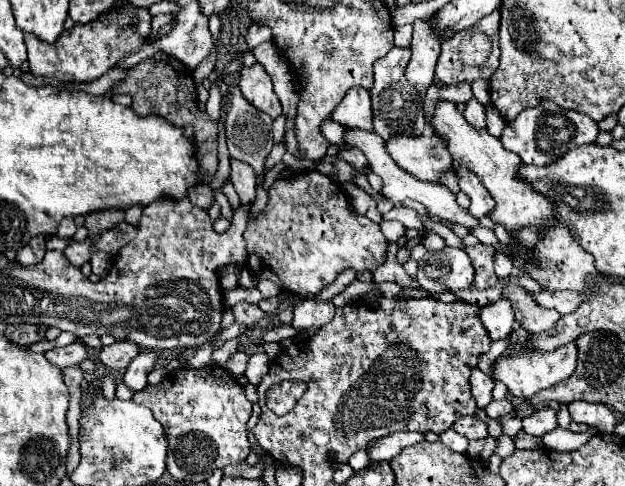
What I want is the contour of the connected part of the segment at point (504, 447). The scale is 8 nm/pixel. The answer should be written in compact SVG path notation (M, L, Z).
M501 435L501 437L497 439L495 455L499 455L499 457L507 457L507 455L511 455L513 451L515 451L515 441L513 441L511 437L507 437L507 435Z

